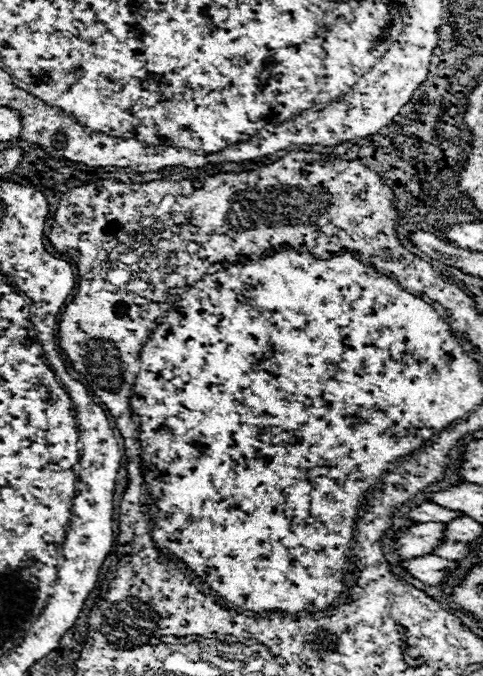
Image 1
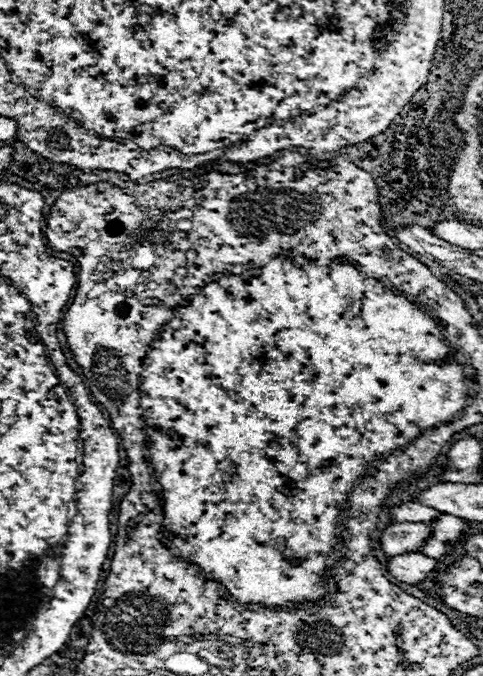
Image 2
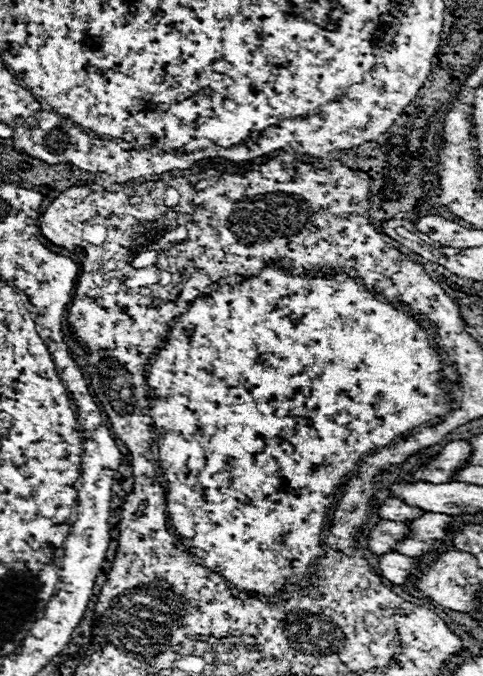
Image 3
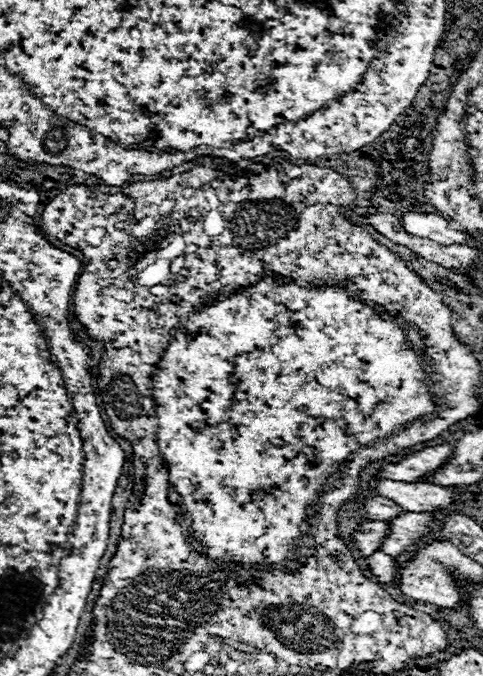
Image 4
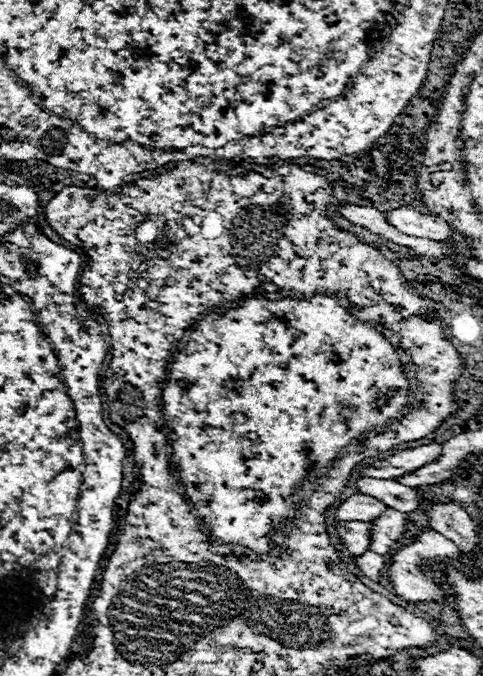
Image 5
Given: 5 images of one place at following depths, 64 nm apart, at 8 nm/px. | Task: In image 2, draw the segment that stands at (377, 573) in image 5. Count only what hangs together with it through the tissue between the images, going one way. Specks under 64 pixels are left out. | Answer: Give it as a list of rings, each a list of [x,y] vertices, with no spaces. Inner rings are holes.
[[[400,554],[388,558],[388,572],[406,584],[420,584],[424,582],[434,570],[438,568],[438,560],[426,558],[422,554]]]

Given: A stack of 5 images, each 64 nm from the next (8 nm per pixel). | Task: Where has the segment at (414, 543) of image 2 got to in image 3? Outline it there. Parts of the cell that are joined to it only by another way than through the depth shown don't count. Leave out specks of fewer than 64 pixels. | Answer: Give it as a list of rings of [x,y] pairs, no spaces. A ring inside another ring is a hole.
[[[380,520],[376,522],[370,532],[368,532],[368,550],[372,554],[386,554],[402,536],[406,536],[408,528],[402,522],[390,522],[390,520]]]

